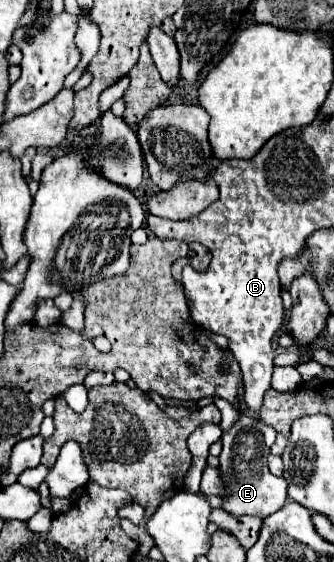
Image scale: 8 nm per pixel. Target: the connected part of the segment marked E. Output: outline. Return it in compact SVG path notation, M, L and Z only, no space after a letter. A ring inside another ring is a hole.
M243 413L241 419L231 427L229 433L221 437L223 451L219 455L219 471L223 481L225 495L221 509L233 517L253 515L253 517L269 517L287 501L287 481L283 477L271 475L267 469L267 455L269 447L275 443L275 431L269 425L263 425L255 415ZM261 463L261 475L259 475Z

